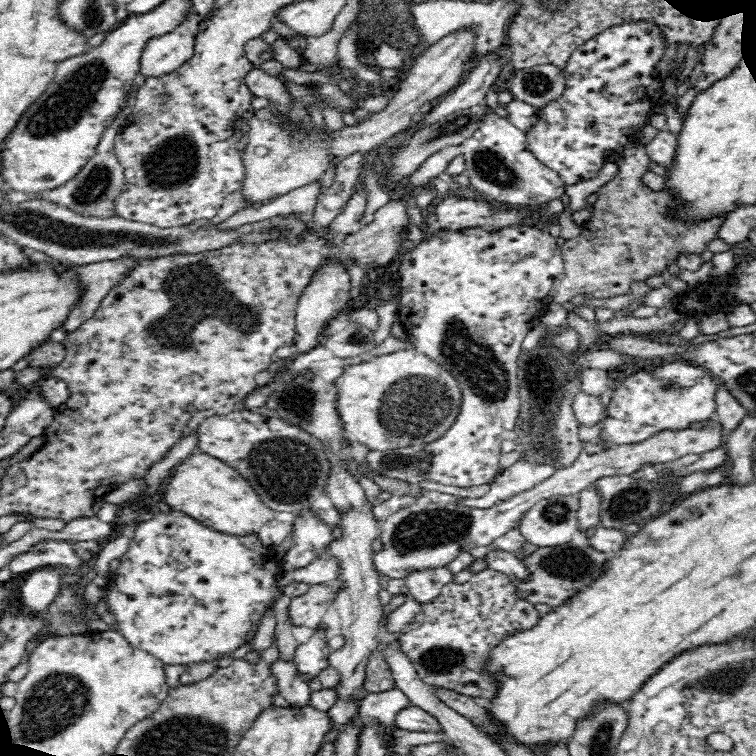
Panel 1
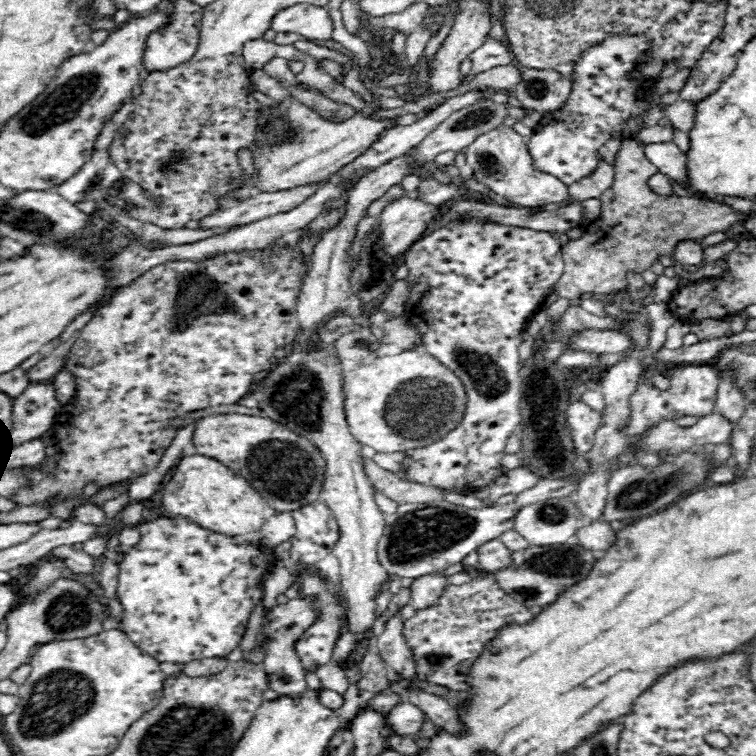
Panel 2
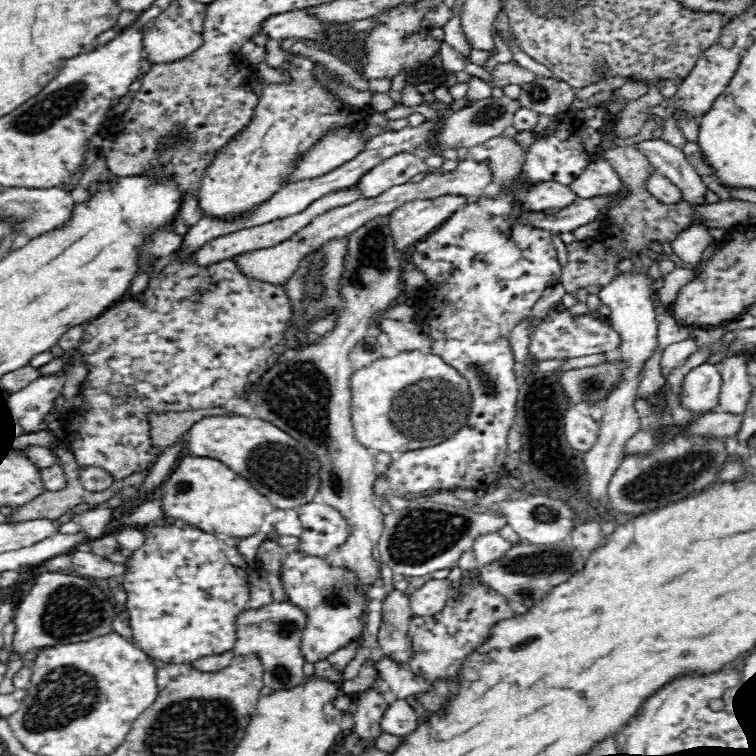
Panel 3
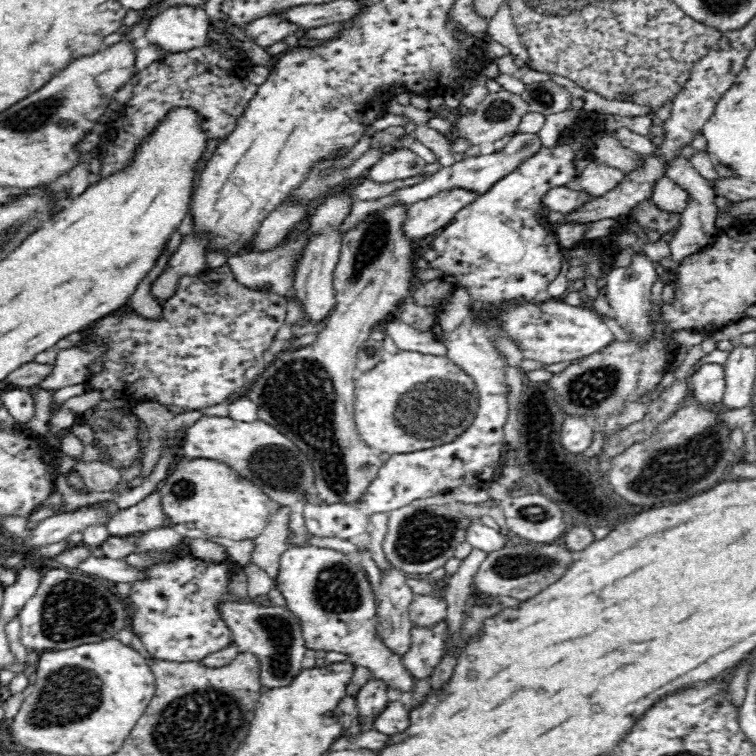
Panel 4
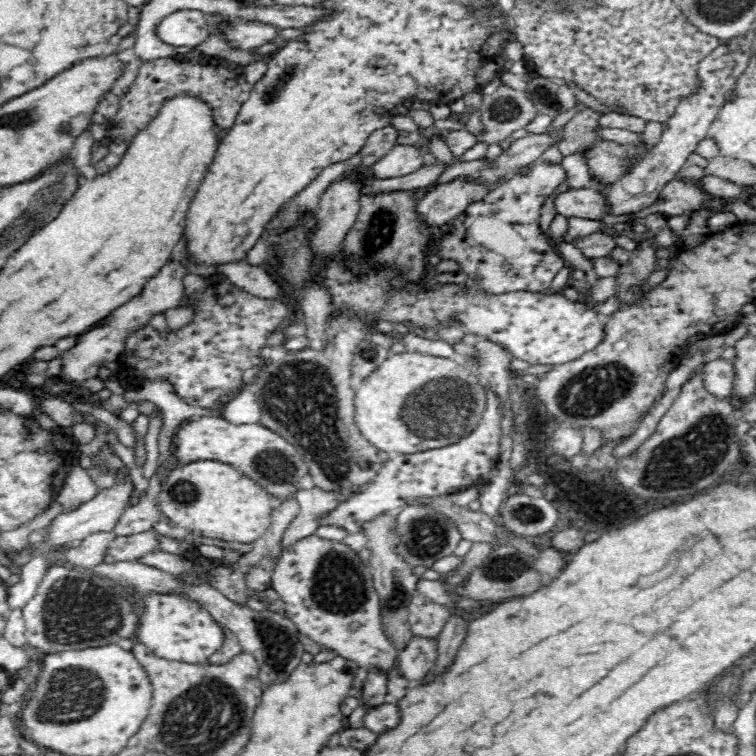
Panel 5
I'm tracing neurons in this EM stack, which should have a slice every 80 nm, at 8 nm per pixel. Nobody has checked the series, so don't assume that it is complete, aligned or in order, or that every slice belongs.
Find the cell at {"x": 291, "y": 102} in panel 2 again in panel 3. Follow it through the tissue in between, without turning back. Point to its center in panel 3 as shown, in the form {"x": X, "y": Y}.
{"x": 338, "y": 148}

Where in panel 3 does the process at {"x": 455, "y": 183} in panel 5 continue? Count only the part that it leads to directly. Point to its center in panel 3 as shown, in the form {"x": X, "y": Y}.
{"x": 417, "y": 219}

